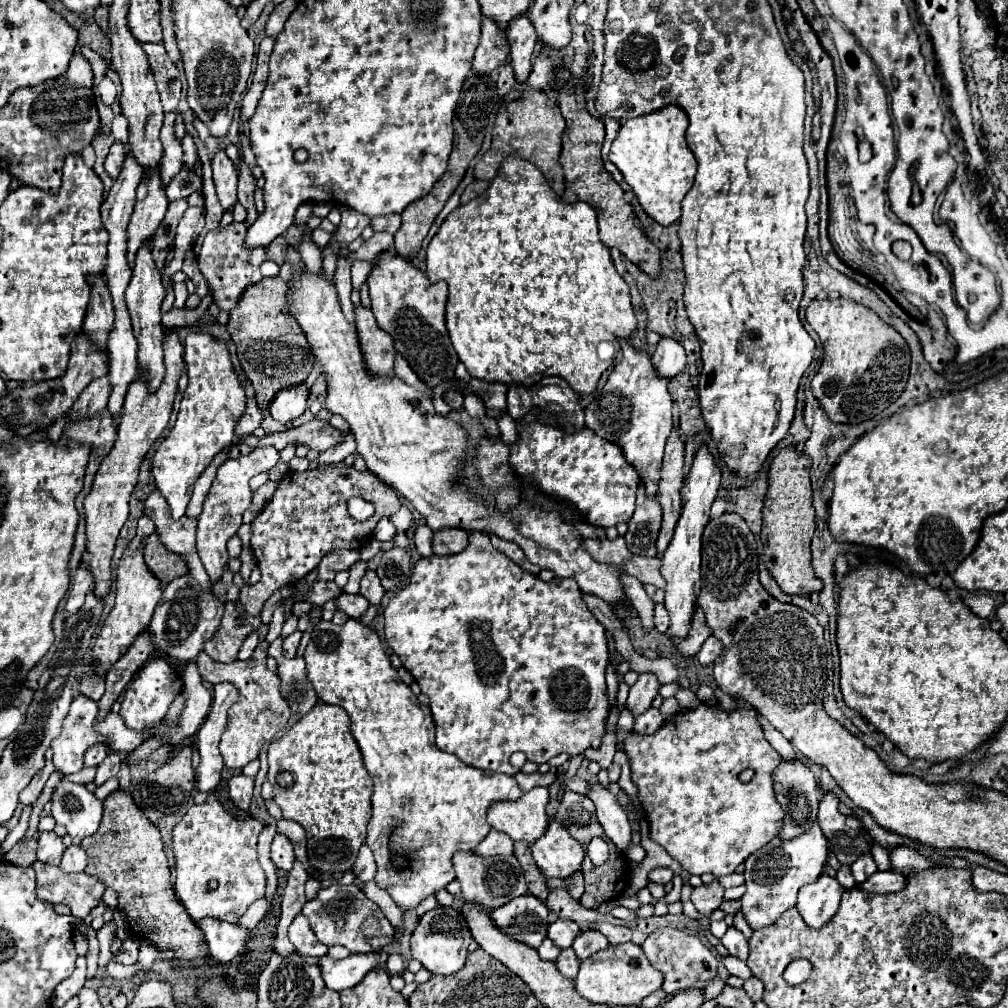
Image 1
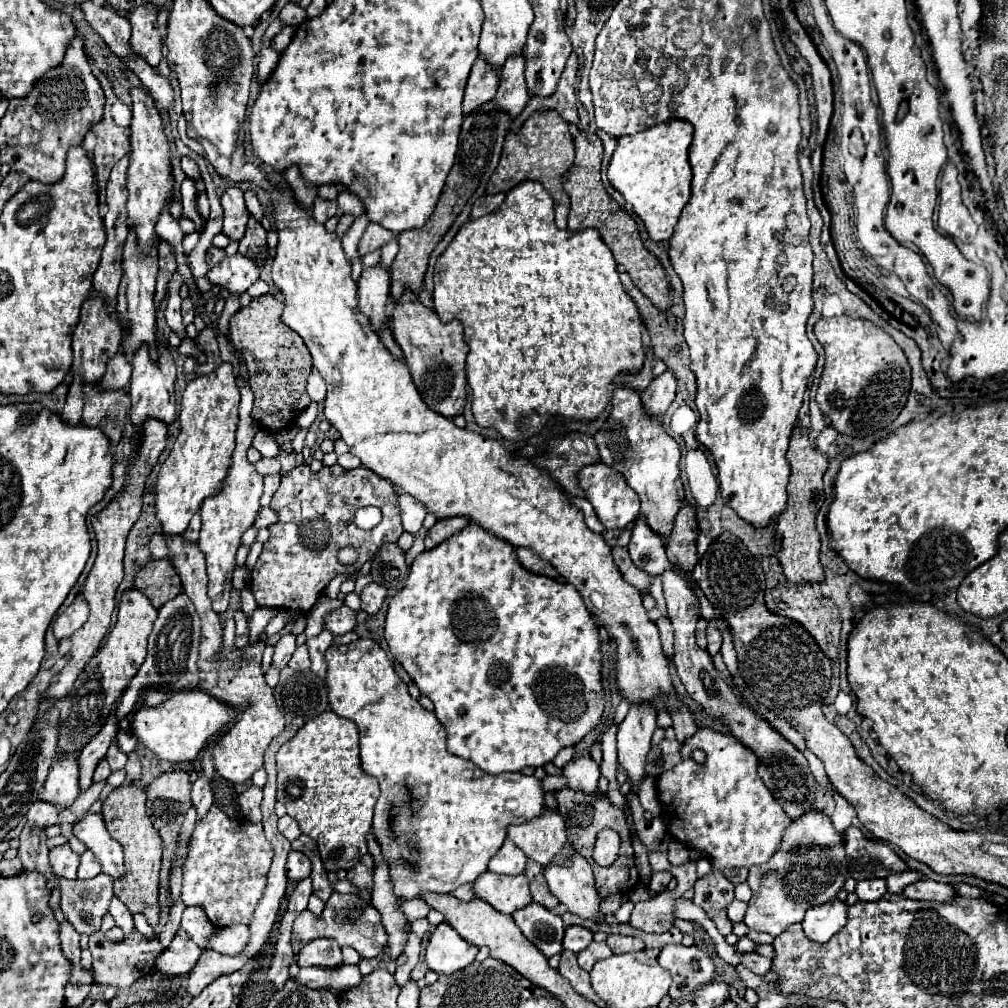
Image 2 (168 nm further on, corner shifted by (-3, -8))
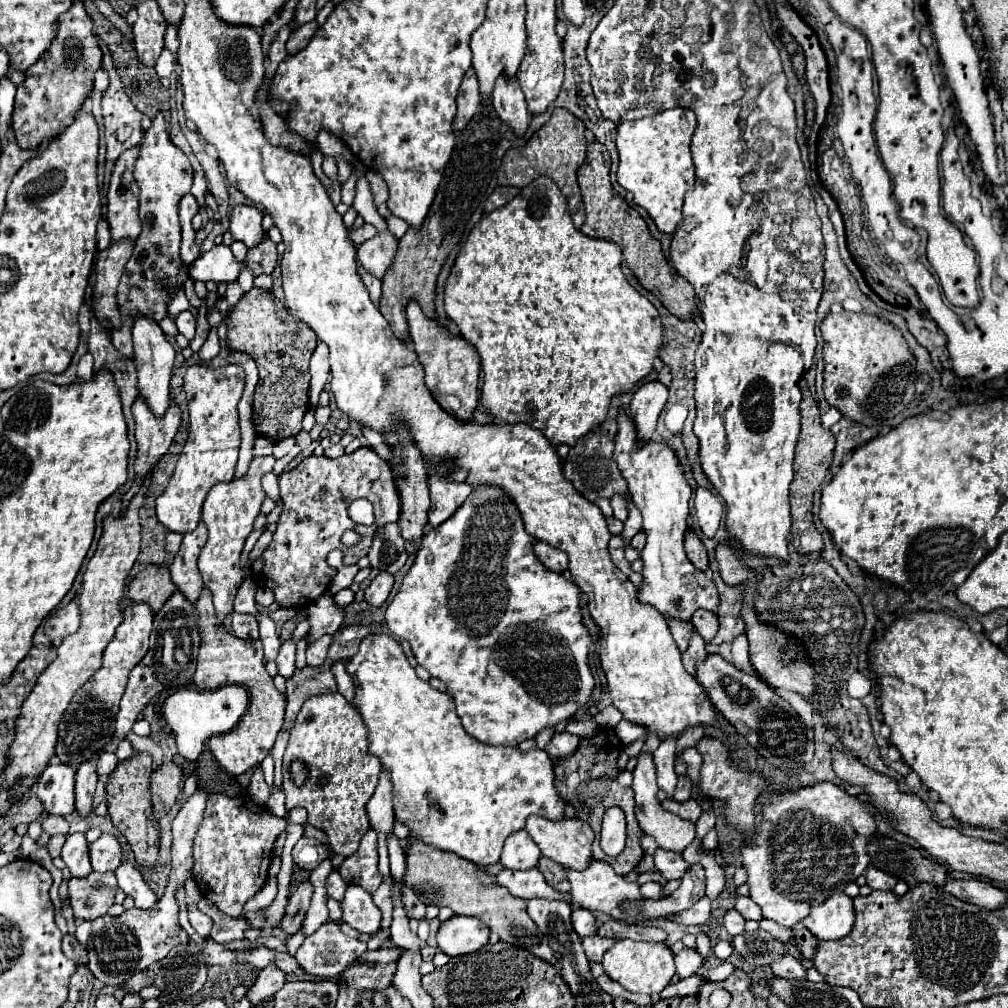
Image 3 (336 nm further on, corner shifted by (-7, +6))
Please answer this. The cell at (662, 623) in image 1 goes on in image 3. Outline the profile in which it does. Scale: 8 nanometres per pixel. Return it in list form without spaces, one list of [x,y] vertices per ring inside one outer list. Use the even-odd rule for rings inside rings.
[[[667,620],[669,622],[669,630],[673,634],[673,640],[677,644],[677,648],[681,652],[687,650],[691,634],[693,634],[693,624],[691,622],[681,622],[681,620]]]

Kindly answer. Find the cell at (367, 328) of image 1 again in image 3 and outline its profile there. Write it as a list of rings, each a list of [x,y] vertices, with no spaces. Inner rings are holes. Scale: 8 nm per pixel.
[[[377,232],[357,248],[359,262],[377,278],[383,278],[397,252],[397,238],[391,232]]]

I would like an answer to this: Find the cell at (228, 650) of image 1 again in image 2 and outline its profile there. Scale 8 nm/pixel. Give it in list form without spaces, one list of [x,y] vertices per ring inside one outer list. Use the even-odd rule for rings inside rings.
[[[301,464],[281,478],[281,486],[271,500],[271,510],[277,512],[279,520],[267,528],[269,540],[263,544],[249,586],[259,608],[269,606],[307,612],[335,574],[359,570],[379,548],[395,544],[403,534],[399,494],[387,480],[375,476],[363,466],[343,470],[335,464],[311,472],[307,464]],[[359,506],[377,506],[383,512],[381,524],[373,530],[359,530],[353,522],[353,514]],[[345,546],[357,550],[359,558],[355,564],[347,566],[337,560],[339,550]]]

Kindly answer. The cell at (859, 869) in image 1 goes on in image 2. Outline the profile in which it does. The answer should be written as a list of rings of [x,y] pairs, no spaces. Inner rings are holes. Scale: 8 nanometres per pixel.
[[[875,878],[875,880],[861,880],[855,886],[855,894],[859,896],[859,900],[865,900],[865,902],[879,900],[885,892],[887,892],[885,880],[879,880],[879,878]]]

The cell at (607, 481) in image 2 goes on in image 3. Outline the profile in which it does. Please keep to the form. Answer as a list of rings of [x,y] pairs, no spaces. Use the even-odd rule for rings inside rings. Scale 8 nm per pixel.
[[[613,496],[613,498],[611,498],[611,508],[613,508],[613,516],[615,516],[617,520],[621,520],[621,522],[627,520],[629,510],[627,510],[627,502],[625,502],[623,496]]]

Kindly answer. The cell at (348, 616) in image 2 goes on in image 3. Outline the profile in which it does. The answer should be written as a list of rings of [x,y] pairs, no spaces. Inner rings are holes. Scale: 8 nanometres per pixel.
[[[323,594],[319,596],[315,602],[311,602],[309,606],[309,632],[307,632],[307,644],[315,642],[317,638],[325,636],[325,634],[335,634],[339,630],[339,626],[343,624],[343,608],[337,608],[333,598]]]

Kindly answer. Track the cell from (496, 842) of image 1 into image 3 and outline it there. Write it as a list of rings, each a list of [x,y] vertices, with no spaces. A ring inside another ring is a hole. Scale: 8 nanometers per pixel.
[[[525,830],[515,832],[505,840],[501,854],[501,864],[505,868],[529,870],[537,866],[539,858],[541,858],[541,850]]]

